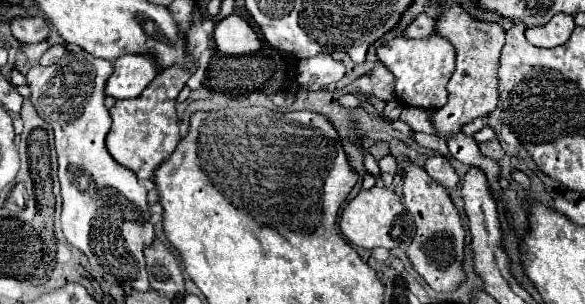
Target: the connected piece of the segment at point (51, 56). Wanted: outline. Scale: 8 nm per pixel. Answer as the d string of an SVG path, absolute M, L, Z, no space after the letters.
M54 44L54 46L50 46L50 48L44 52L44 56L40 58L40 64L42 64L42 66L54 64L64 52L66 52L66 44Z

